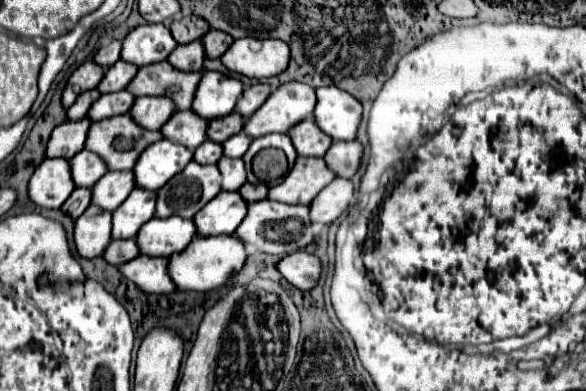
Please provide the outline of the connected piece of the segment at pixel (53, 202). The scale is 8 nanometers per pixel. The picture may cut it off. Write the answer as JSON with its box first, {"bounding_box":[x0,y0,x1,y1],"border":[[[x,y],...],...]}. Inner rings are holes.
{"bounding_box":[29,160,73,208],"border":[[[43,160],[29,180],[29,200],[41,208],[59,208],[73,192],[69,178],[69,160]]]}

